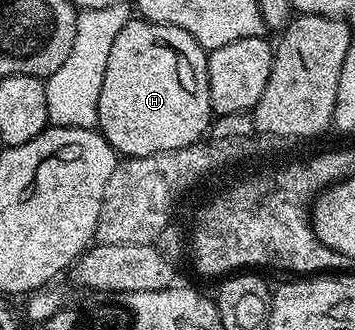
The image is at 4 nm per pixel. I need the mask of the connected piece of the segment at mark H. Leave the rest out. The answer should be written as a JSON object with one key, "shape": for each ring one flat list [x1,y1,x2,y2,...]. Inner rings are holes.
{"shape":[[140,17,130,19,127,25,123,25,123,29,119,29,118,35,115,36,115,41,111,44,111,54,107,61,107,73,103,77,103,89,99,92,99,117,97,118,97,127,102,137,112,145,118,156,131,159,135,157,151,157,155,153,163,153,164,151,178,151,192,143,202,142,210,130,211,120,215,115,213,106,211,105,211,97,209,96,208,64,209,57,205,48,197,44,195,37,191,37,191,33,187,33,175,25,152,23]]}

